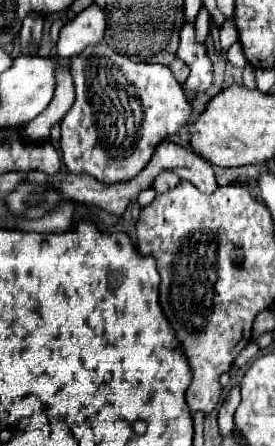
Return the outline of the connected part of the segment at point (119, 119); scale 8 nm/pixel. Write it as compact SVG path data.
M99 42L95 46L87 46L81 54L73 56L71 58L71 76L73 76L73 82L75 82L75 102L73 106L69 108L69 112L63 116L61 120L61 138L59 138L59 144L61 144L61 154L63 154L63 164L69 172L85 172L85 174L91 174L93 178L105 182L105 184L117 184L117 182L129 182L131 178L135 178L145 166L147 162L151 160L155 148L171 134L175 134L181 126L185 126L185 122L191 118L191 104L189 100L185 98L183 94L183 88L181 84L175 80L173 72L163 66L163 64L137 64L133 62L131 58L127 56L121 56L117 54L113 48L109 48L105 42Z

